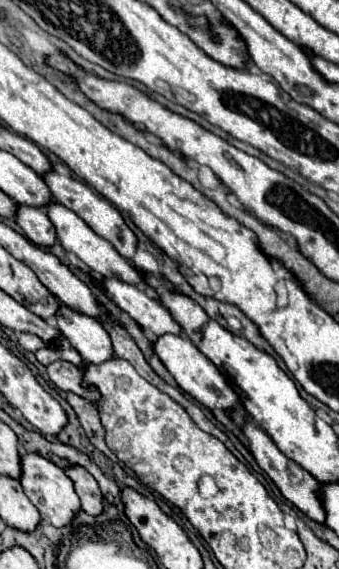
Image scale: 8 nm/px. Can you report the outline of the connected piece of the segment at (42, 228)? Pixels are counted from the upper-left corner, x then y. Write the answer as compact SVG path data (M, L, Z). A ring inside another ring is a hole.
M17 206L17 224L23 228L25 236L43 248L51 248L57 242L57 232L49 222L49 216L43 208Z

